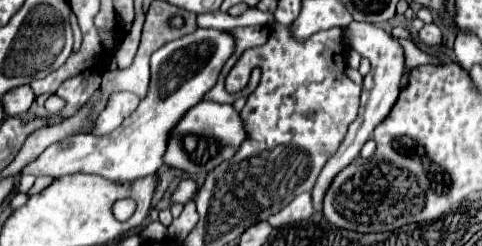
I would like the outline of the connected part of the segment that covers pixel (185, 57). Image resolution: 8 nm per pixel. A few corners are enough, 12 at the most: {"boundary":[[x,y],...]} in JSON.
{"boundary":[[196,29],[150,57],[150,87],[110,135],[50,145],[22,173],[132,181],[216,85],[236,39]]}

